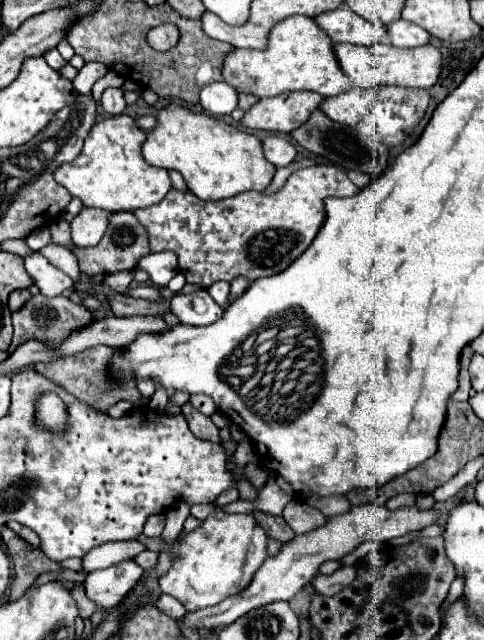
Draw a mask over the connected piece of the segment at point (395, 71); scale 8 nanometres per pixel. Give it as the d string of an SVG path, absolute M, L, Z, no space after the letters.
M335 45L337 61L343 73L351 79L353 87L381 87L381 85L397 85L397 87L419 87L431 89L441 71L441 53L433 45L423 45L415 49L397 49L393 45Z

